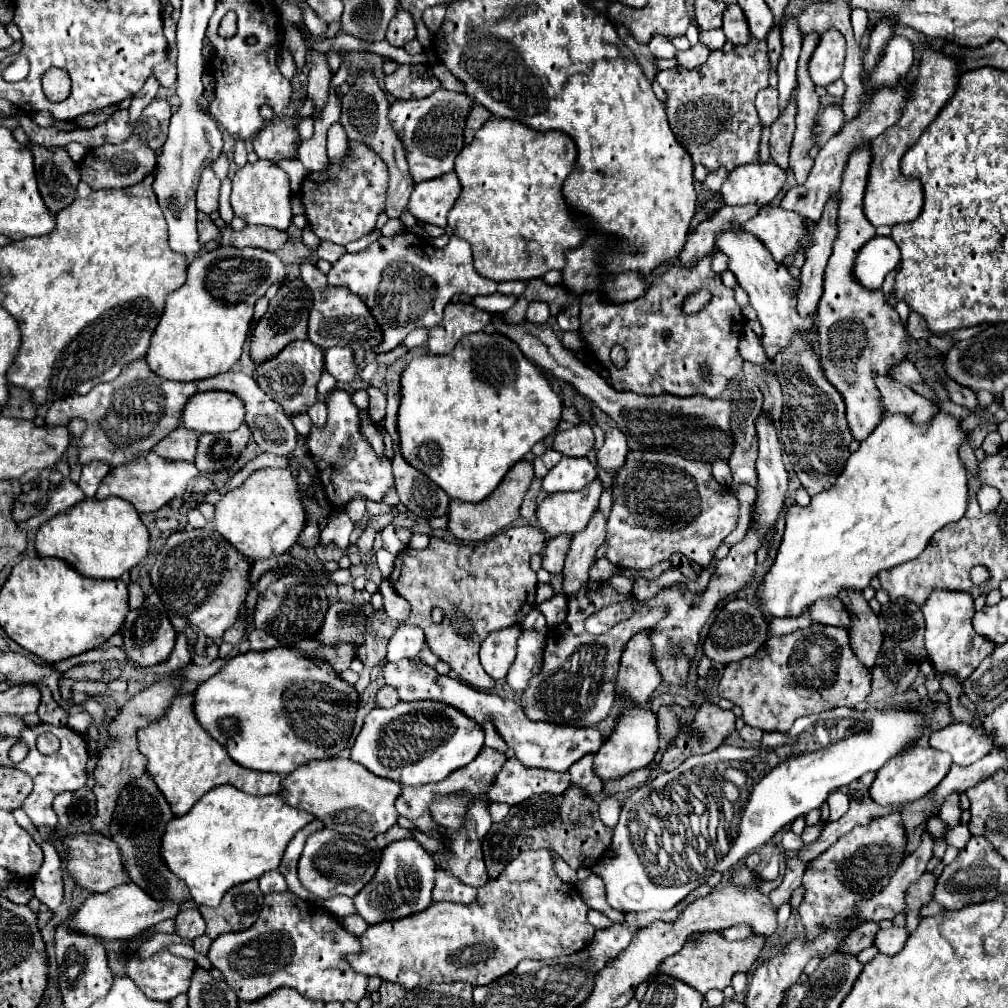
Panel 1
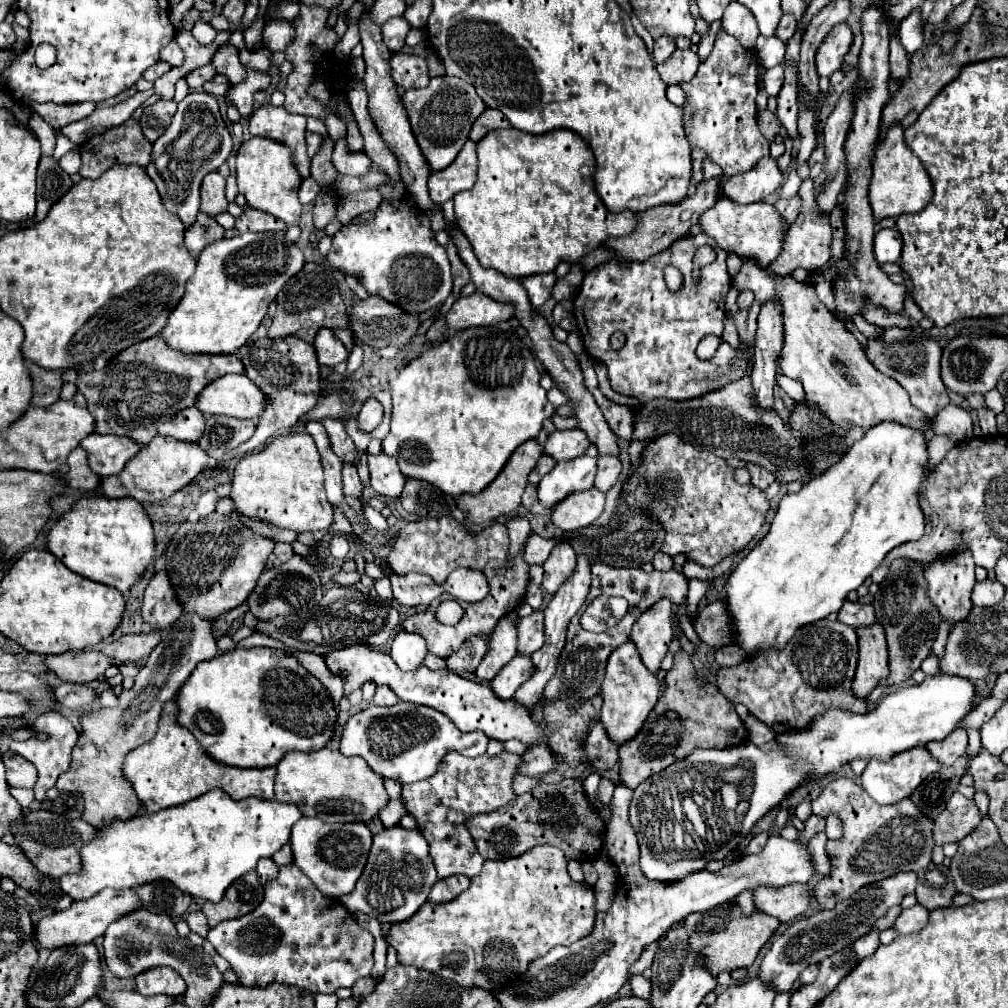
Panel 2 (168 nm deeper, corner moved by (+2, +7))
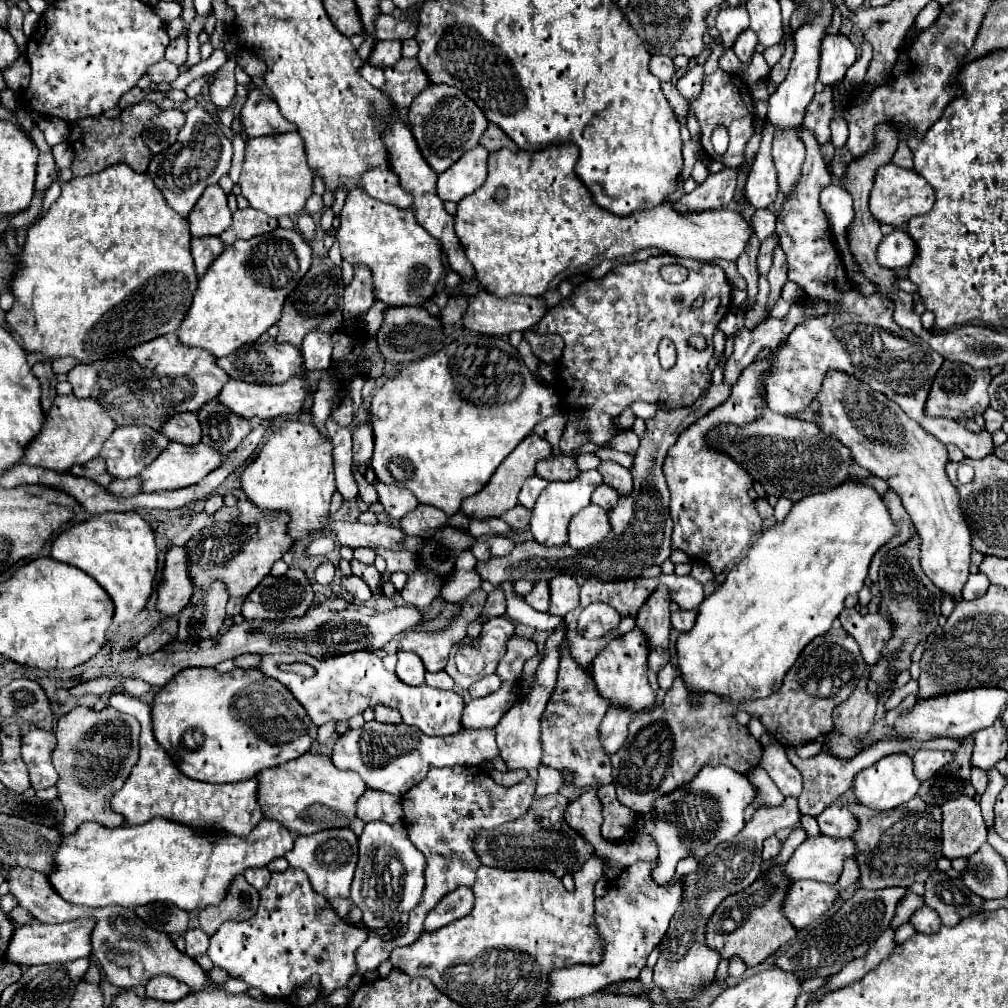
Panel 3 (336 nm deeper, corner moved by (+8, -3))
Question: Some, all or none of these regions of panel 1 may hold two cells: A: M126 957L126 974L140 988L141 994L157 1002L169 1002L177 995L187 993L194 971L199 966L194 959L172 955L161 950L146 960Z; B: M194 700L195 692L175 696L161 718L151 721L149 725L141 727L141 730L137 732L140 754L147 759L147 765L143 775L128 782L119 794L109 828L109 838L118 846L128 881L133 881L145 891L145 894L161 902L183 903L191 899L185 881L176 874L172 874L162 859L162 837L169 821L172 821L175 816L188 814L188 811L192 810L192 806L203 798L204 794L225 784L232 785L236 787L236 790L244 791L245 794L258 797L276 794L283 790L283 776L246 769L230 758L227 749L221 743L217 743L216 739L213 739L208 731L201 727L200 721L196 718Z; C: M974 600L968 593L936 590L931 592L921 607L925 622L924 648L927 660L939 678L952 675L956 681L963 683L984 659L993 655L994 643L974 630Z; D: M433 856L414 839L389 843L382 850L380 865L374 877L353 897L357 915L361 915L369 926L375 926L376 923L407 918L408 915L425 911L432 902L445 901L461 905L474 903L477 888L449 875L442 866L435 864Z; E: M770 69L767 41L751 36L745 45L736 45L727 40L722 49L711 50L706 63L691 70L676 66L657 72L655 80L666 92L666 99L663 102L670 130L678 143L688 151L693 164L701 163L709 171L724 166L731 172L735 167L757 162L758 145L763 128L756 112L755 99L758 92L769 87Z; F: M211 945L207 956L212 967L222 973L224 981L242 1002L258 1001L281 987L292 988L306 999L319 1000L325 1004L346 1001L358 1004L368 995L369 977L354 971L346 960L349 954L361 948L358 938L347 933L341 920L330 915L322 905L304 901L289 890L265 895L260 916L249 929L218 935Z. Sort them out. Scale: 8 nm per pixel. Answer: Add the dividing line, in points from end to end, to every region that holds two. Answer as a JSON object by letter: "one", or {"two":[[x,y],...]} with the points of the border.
{"A":"one","B":{"two":[[146,770],[167,801],[174,816]]},"C":"one","D":{"two":[[437,865],[434,871],[434,883],[431,891],[433,901]]},"E":"one","F":"one"}

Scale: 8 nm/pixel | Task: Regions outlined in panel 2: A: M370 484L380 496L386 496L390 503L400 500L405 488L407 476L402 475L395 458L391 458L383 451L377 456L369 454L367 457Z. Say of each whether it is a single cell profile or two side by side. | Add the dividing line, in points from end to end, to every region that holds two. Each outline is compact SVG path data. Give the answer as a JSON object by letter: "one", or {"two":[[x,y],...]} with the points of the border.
{"A":"one"}

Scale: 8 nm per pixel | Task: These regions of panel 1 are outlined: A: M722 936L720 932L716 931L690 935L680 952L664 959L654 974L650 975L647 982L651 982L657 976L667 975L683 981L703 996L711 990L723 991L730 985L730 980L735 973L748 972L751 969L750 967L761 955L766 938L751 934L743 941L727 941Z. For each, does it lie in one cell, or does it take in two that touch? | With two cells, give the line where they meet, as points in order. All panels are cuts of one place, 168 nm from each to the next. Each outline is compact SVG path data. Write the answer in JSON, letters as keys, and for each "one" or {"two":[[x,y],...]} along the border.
{"A":"one"}

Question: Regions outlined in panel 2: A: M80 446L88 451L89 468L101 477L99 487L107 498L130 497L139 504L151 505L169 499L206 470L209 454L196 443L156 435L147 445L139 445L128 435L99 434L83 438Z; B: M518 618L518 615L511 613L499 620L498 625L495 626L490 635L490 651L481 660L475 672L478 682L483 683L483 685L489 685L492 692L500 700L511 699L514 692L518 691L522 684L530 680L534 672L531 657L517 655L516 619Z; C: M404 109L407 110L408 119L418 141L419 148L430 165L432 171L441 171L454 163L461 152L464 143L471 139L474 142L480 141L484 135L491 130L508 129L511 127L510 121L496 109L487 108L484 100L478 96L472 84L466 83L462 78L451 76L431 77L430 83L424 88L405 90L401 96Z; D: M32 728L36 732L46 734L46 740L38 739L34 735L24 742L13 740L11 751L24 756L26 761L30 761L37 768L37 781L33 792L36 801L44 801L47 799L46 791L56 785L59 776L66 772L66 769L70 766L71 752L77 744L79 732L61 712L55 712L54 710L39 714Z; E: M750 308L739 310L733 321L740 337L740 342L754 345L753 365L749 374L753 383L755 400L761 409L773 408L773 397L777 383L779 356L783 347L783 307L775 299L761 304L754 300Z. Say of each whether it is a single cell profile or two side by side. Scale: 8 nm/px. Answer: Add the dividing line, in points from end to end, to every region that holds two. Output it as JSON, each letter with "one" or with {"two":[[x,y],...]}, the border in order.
{"A":{"two":[[142,446],[117,474],[101,478]]},"B":{"two":[[516,654],[501,669],[489,684]]},"C":{"two":[[486,107],[471,126],[468,134],[469,138]]},"D":"one","E":{"two":[[761,304],[756,319],[754,345]]}}

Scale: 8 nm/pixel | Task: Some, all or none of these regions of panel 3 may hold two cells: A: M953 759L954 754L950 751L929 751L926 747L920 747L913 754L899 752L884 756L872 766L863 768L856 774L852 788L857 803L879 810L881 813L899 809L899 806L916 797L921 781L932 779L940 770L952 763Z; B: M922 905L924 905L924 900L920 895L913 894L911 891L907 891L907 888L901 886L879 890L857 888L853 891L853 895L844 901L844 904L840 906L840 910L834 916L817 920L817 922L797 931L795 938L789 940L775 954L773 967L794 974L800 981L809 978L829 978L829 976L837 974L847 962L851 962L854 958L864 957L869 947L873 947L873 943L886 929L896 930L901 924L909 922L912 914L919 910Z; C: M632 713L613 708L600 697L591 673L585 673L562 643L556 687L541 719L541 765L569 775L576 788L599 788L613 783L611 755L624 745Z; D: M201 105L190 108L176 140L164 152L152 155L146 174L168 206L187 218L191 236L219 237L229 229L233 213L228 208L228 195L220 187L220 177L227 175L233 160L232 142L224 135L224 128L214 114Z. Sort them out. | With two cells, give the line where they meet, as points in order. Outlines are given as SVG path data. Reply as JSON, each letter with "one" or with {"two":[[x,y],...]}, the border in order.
{"A":{"two":[[911,754],[913,774],[920,781]]},"B":{"two":[[907,891],[895,906],[889,928]]},"C":{"two":[[611,707],[600,720],[597,731],[599,744],[609,756]]},"D":{"two":[[217,183],[211,183],[203,191],[187,217]]}}

